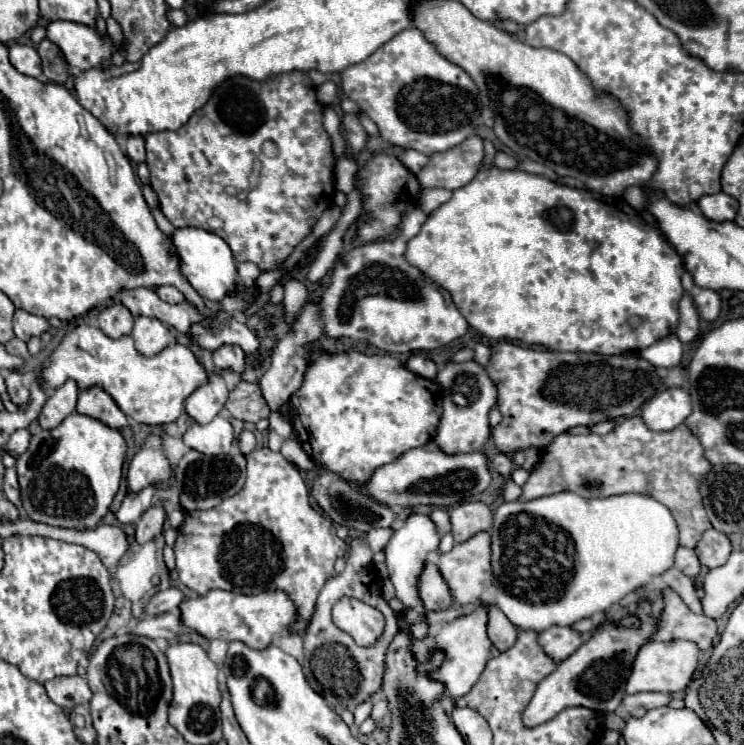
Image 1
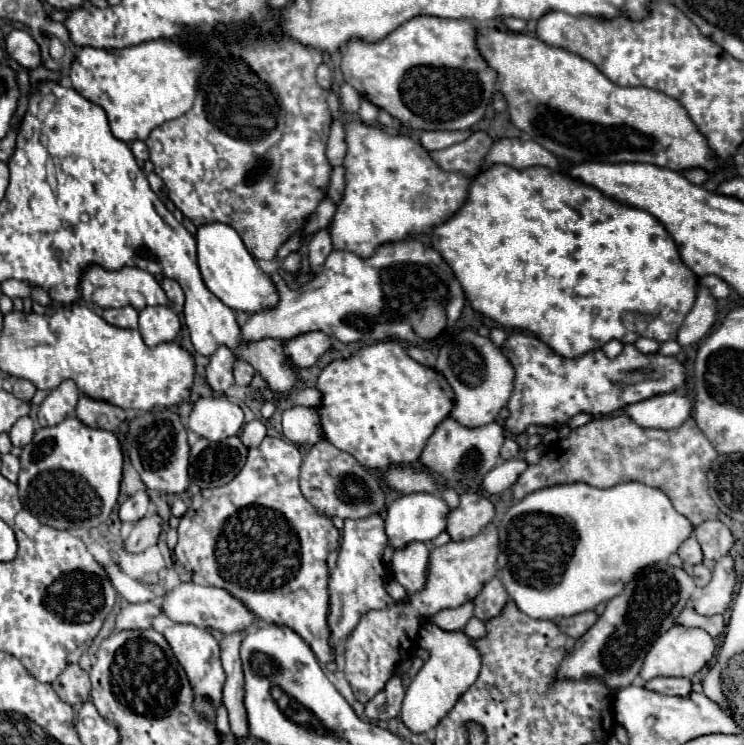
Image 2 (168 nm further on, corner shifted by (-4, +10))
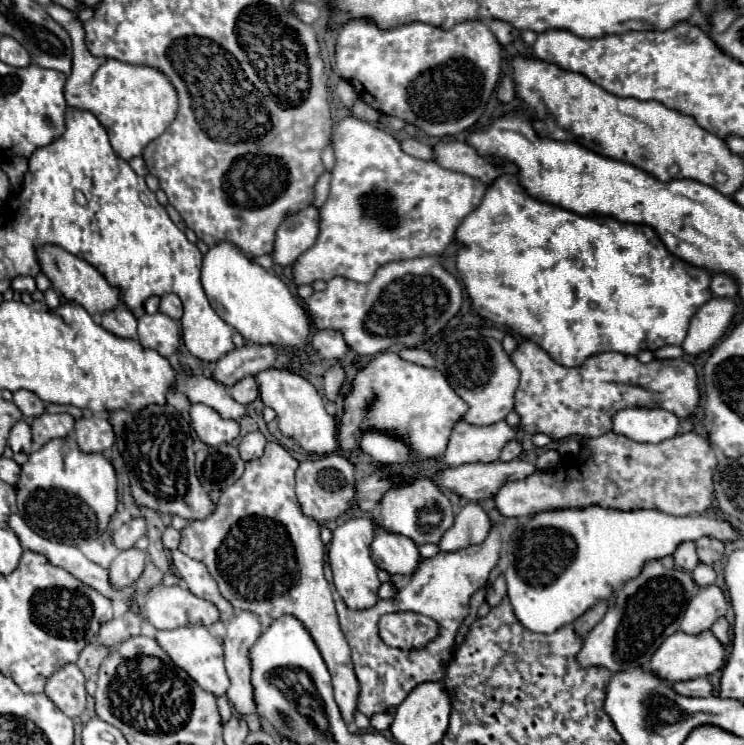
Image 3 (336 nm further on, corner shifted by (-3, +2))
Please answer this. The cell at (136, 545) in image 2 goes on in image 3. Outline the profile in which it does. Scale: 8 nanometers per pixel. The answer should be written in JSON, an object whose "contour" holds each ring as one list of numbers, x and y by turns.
{"contour":[[129,548,129,550,123,550,115,560,113,564,109,566,109,578,111,578,111,584,115,588,123,588,127,584,133,584,143,568,145,568,145,562,147,562,147,552,145,550,139,550,139,548]]}

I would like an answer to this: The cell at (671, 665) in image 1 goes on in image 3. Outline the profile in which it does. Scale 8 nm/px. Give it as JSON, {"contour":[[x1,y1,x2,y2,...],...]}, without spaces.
{"contour":[[679,630,673,636,669,636,659,646,659,650,653,654,653,658,651,658,651,672,657,674,659,678,667,680,669,684,673,684,673,682,681,682,681,680,705,678,705,676,713,674,715,670,719,670,723,666,723,662,725,662,723,646,709,630,699,632,699,634,687,634,687,632]]}

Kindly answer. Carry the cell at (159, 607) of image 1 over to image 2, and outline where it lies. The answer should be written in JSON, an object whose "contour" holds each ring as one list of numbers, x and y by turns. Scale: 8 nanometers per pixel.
{"contour":[[116,562,104,564,104,568,106,568,106,574,110,576,114,590,128,602,152,602,164,596,164,588,132,580]]}

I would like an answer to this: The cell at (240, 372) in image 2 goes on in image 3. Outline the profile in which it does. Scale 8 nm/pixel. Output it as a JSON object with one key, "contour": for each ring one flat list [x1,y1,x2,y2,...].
{"contour":[[245,376,231,388,231,398,239,404,251,404,259,396,259,386,253,376]]}

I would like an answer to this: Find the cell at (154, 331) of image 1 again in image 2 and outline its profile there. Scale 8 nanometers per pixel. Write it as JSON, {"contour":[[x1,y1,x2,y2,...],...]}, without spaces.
{"contour":[[146,306,140,310,140,334,148,346,172,342,180,332,180,320,168,306]]}

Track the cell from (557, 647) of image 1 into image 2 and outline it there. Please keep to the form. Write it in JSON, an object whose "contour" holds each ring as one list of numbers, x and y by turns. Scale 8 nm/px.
{"contour":[[590,610,590,612,570,616,570,618,560,618,558,626,564,634,568,634,572,638,580,638,596,620,598,620,598,614,594,610]]}

